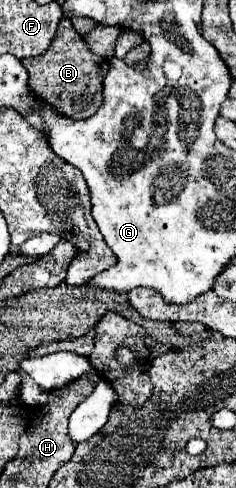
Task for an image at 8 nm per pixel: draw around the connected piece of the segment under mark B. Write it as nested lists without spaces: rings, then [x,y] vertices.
[[[68,17],[60,19],[58,31],[52,39],[52,45],[38,57],[28,57],[22,61],[28,71],[30,93],[42,103],[50,105],[56,113],[70,119],[88,119],[102,105],[102,81],[108,71],[108,59],[96,57],[76,33]]]

